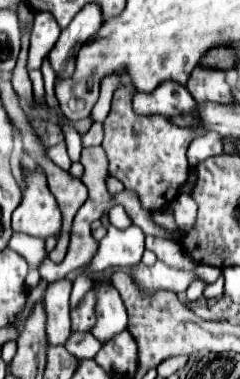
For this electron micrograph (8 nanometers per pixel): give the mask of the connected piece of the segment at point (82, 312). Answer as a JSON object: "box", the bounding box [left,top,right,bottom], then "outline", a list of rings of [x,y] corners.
{"box":[71,291,95,331],"outline":[[[89,291],[81,305],[71,311],[71,329],[73,331],[89,331],[95,323],[95,293]]]}

